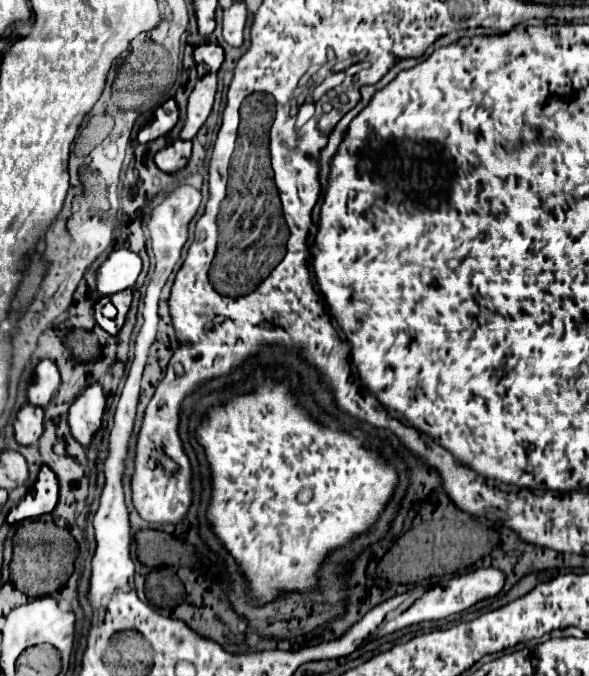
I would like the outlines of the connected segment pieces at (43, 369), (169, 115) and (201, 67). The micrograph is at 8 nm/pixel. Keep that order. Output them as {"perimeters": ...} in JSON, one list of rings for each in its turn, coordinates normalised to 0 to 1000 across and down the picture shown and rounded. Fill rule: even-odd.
{"perimeters":[[[[71,533],[61,541],[58,565],[48,574],[51,598],[75,604],[88,592],[98,571],[102,571],[102,550],[98,550],[95,538],[88,533]]],[[[289,145],[289,148],[282,148],[282,151],[265,163],[261,175],[258,175],[248,186],[241,186],[241,192],[234,195],[234,210],[238,210],[238,213],[251,213],[251,210],[258,210],[258,207],[285,198],[285,195],[295,189],[299,180],[302,180],[302,157],[299,157],[299,151]]],[[[343,65],[329,74],[329,89],[336,101],[336,112],[350,112],[350,107],[370,107],[380,92],[380,74],[367,65]]]]}

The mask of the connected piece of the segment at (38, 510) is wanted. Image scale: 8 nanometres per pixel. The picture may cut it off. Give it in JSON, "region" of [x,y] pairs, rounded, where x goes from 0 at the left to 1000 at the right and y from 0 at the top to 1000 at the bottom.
{"region":[[[75,686],[68,692],[58,722],[48,725],[48,731],[34,740],[34,746],[17,754],[17,760],[10,766],[14,775],[31,775],[37,769],[88,757],[95,751],[98,731],[102,731],[102,716],[95,710],[95,701]]]}

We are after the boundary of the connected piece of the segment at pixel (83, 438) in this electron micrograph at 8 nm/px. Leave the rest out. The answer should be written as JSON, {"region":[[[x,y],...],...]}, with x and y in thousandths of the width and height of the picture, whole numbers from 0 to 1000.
{"region":[[[160,565],[153,574],[146,574],[129,595],[119,601],[119,612],[115,612],[115,627],[122,636],[122,645],[143,660],[149,663],[163,636],[173,627],[173,612],[177,612],[177,577],[166,565]]]}

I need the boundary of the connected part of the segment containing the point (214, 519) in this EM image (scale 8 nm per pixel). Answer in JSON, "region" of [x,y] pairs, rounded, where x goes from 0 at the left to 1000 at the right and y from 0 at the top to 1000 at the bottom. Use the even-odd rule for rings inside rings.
{"region":[[[448,568],[448,571],[438,571],[424,586],[397,589],[384,601],[357,607],[353,618],[333,636],[333,645],[336,645],[336,654],[350,663],[350,675],[353,675],[357,692],[360,692],[363,728],[360,728],[360,749],[353,754],[353,769],[360,772],[360,781],[363,781],[367,793],[374,796],[374,802],[387,811],[387,817],[407,834],[407,843],[421,852],[424,870],[428,870],[428,885],[435,891],[458,891],[458,888],[465,888],[469,882],[475,882],[482,876],[499,876],[499,873],[503,876],[520,876],[520,873],[533,870],[537,846],[540,846],[543,831],[550,828],[550,822],[560,814],[587,805],[594,796],[621,787],[635,775],[638,763],[645,760],[645,754],[652,751],[652,746],[659,743],[659,737],[666,734],[669,719],[672,719],[672,698],[662,695],[655,689],[655,683],[649,683],[638,672],[621,669],[615,654],[608,654],[594,642],[577,642],[574,636],[557,636],[557,633],[540,630],[523,615],[523,609],[516,609],[503,598],[503,592],[496,589],[496,583],[489,577],[489,568]]]}

